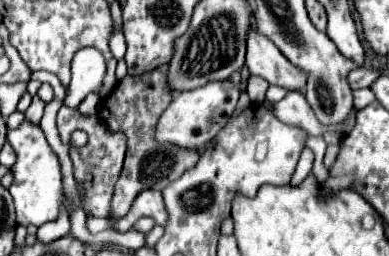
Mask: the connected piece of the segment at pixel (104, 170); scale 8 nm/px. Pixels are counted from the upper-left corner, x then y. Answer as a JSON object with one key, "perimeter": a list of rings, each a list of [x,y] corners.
{"perimeter":[[[61,107],[57,113],[57,131],[63,143],[71,141],[71,133],[75,129],[83,129],[89,135],[89,143],[83,149],[71,149],[71,161],[73,161],[73,173],[75,181],[83,183],[83,193],[85,193],[85,211],[93,217],[109,217],[111,215],[111,197],[115,189],[115,181],[119,179],[121,167],[123,167],[123,157],[127,149],[127,137],[123,131],[117,133],[107,133],[103,123],[99,121],[97,115],[81,115],[77,109]]]}

